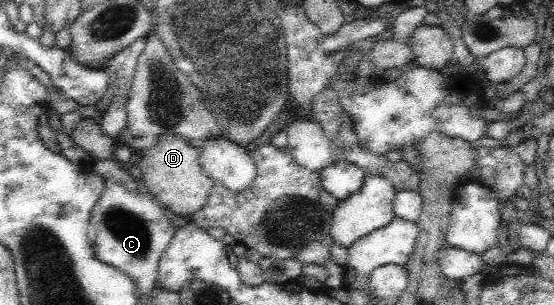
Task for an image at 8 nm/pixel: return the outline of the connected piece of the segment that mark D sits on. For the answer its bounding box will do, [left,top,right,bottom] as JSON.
[134,136,215,218]

